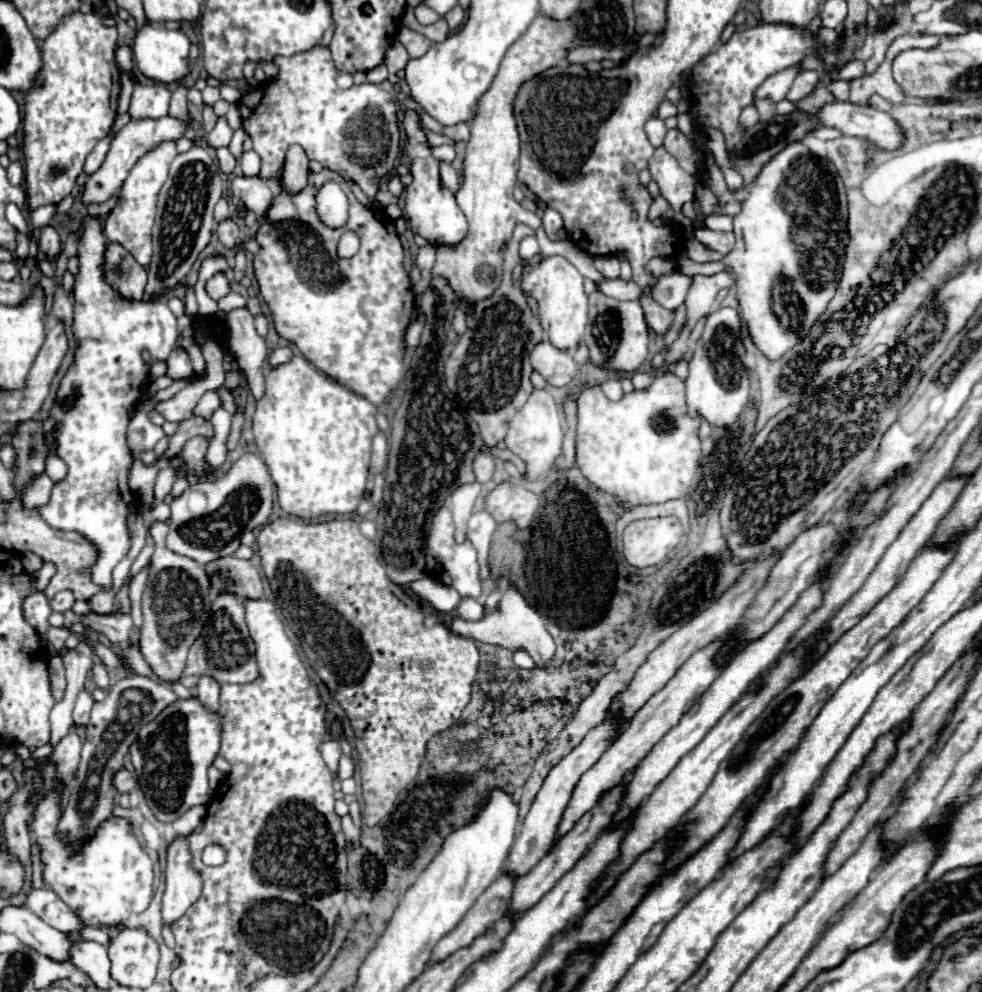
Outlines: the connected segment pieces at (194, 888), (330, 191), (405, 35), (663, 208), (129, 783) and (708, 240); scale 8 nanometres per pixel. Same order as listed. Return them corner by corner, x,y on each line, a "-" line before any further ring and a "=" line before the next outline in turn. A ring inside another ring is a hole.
176,839
168,847
166,889
162,897
162,921
166,925
172,925
188,911
188,907
200,897
200,893
202,893
202,879
190,867
188,841
=
327,182
316,193
316,199
316,213
324,219
326,227
336,229
346,223
346,197
338,184
=
400,25
398,33
396,33
396,41
400,41
400,43
406,47
410,59
416,59
416,57
424,55
424,51
428,51
428,47
432,45
430,39
426,39
424,35
420,35
420,33
416,33
416,31
410,31
410,29
404,27
404,25
=
658,195
656,199
654,199
654,203
652,203
652,209
650,209
650,219
656,219
656,217
660,217
662,213
666,213
670,209
670,203
662,197
662,195
=
122,769
114,775
114,787
116,787
118,793
130,793
134,789
134,785
136,785
136,779
126,769
=
708,227
696,229
694,235
696,235
696,239
698,239
700,243
704,243
706,247
710,247
710,249
722,253
722,255
730,253
732,247
734,247
734,243
736,243
734,233
718,233
718,231
712,231
712,229
708,229

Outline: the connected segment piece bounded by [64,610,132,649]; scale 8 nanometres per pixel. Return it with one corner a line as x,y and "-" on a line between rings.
71,610
64,612
64,616
67,619
67,623
64,627
67,629
69,629
74,622
82,619
84,625
88,625
88,627
92,627
92,629
104,633
112,643
118,643
118,645
122,645
124,649
128,647
130,621
132,621
130,615
116,615
116,617
112,617
112,615
96,615
96,613
88,613
88,615
84,615
84,619
83,616
77,616
76,618
74,615
72,620
72,617
66,616
67,614
74,615
74,613

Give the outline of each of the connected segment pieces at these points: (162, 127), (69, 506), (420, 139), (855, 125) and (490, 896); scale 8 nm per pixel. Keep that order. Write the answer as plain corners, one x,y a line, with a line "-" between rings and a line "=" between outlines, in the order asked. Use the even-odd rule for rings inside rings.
162,117
162,119
142,119
142,121
130,121
110,143
110,151
106,153
104,163
100,165
100,169
92,175
88,175
88,181
84,183
82,189
82,203
84,205
92,205
92,203
104,203
108,201
112,195
116,195
124,183
124,179
128,177
130,169
134,167
134,163
148,153
150,149
154,149
158,143
162,141
176,141
184,135
186,125
178,119
172,117
=
86,219
84,235
78,243
80,273
74,283
74,339
76,339
76,359
70,365
66,377
60,383
56,403
50,415
56,419
56,455
66,461
68,475
64,481
54,485
50,503
40,509
42,517
54,527
64,531
78,531
88,537
98,549
98,561
92,567
92,581
110,589
114,567
126,557
130,549
130,533
126,517
134,503
134,495
128,485
128,475
132,467
132,455
126,445
126,427
130,423
130,411
142,395
142,383
148,377
148,363
142,359
142,351
148,351
154,361
162,361
170,355
178,341
176,317
166,307
164,301
142,303
122,299
106,281
102,273
104,251
108,239
100,227
100,219
=
408,111
404,117
404,129
408,133
408,155
412,157
410,173
414,181
404,191
404,215
410,219
412,233
422,235
432,245
456,245
460,243
468,233
468,223
464,213
458,209
454,195
448,189
442,189
438,185
440,173
438,173
438,159
430,153
430,143
426,141
422,129
418,127
418,115
414,111
=
828,103
818,111
820,123
840,129
844,135
868,139
878,149
894,151
902,145
904,133
900,123
884,111
852,103
=
502,873
472,905
466,917
458,923
458,927
448,933
434,949
432,961
442,961
450,953
466,947
478,935
482,935
494,921
498,921
508,911
508,899
512,897
512,887
516,877

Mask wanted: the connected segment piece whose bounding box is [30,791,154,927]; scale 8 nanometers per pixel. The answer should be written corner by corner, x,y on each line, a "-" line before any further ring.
46,793
34,807
30,833
42,849
44,881
60,899
82,917
90,927
118,927
130,915
142,913
152,899
152,861
138,843
126,819
110,817
104,821
96,835
88,839
80,851
72,851
64,839
56,839
56,825
60,821
60,793

